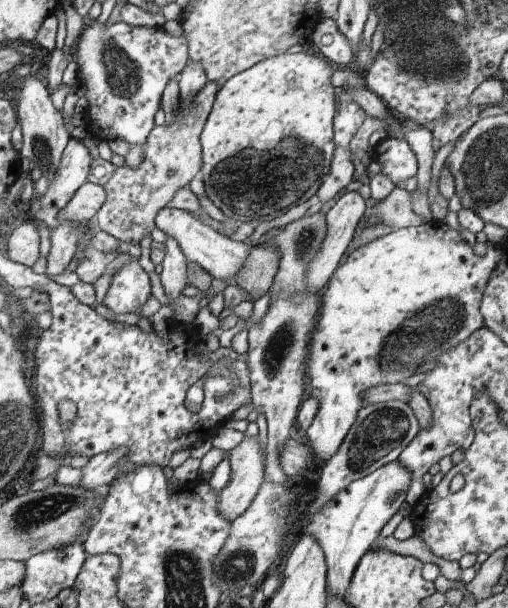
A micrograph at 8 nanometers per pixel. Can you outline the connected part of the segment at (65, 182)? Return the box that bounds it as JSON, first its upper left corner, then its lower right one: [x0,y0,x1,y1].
[27,138,93,230]

